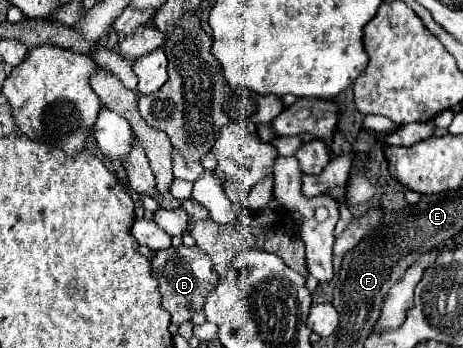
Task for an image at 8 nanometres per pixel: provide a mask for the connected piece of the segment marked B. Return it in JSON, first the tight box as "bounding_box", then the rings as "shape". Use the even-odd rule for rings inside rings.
{"bounding_box":[151,247,217,325],"shape":[[[169,247],[165,251],[157,251],[151,259],[151,271],[155,279],[159,281],[159,291],[163,295],[163,307],[171,313],[171,321],[175,325],[181,325],[185,321],[191,321],[193,313],[203,311],[207,293],[213,289],[213,283],[217,283],[217,273],[213,267],[211,257],[201,251],[199,247]]]}

